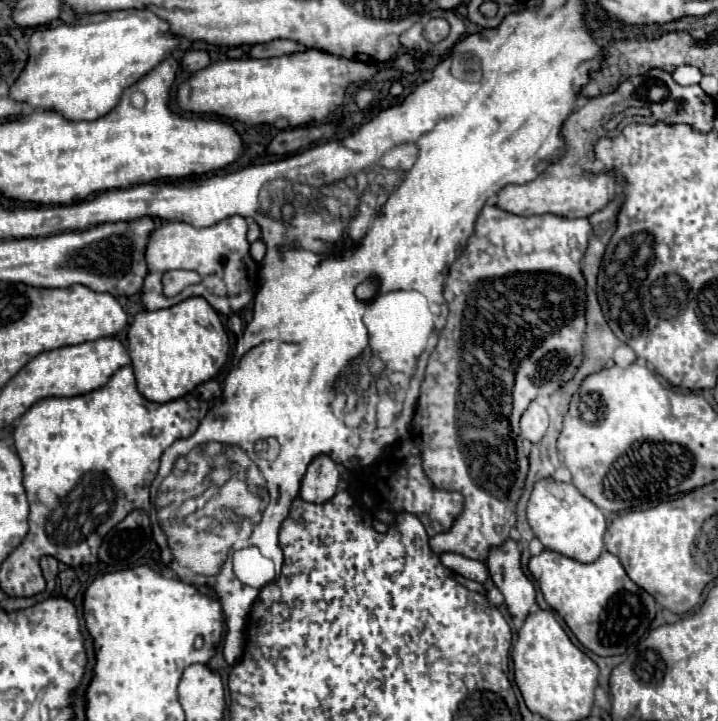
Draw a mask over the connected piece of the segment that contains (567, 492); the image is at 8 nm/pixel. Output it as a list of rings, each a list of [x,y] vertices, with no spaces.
[[[554,479],[536,481],[528,499],[526,517],[534,535],[550,551],[562,553],[580,563],[592,563],[604,551],[602,537],[606,531],[606,517],[572,483],[558,483]]]

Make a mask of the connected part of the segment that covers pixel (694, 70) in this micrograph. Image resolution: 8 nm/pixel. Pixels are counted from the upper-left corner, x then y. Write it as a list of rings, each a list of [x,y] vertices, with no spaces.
[[[682,65],[674,71],[674,81],[680,85],[692,85],[692,83],[700,83],[702,81],[702,71],[698,71],[698,67],[694,65]]]

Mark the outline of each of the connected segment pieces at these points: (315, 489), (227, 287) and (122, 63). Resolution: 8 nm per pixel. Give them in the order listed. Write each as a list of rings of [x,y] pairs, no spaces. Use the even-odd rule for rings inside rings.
[[[318,455],[302,479],[300,497],[310,503],[326,503],[340,485],[340,467],[328,455]]]
[[[240,215],[228,217],[212,227],[202,227],[202,229],[192,227],[188,223],[180,223],[180,221],[170,221],[154,229],[146,245],[148,275],[142,287],[142,303],[146,305],[146,309],[154,311],[162,307],[172,307],[194,295],[204,297],[222,315],[232,315],[242,307],[246,307],[252,301],[258,285],[258,263],[250,259],[250,251],[248,251],[250,243],[246,241],[246,231],[248,231],[246,219]],[[170,269],[196,271],[202,277],[200,287],[178,293],[176,297],[166,297],[160,287],[160,277],[164,275],[164,271],[170,271]],[[202,287],[208,291],[200,291]]]
[[[126,9],[126,11],[110,11],[96,13],[84,19],[78,19],[70,25],[58,25],[44,31],[34,31],[28,41],[30,59],[26,67],[18,75],[18,83],[10,87],[10,99],[26,103],[36,109],[50,109],[60,113],[70,121],[94,121],[106,113],[110,113],[126,87],[134,85],[148,71],[152,71],[166,53],[174,51],[178,41],[168,33],[168,23],[156,17],[148,9]]]

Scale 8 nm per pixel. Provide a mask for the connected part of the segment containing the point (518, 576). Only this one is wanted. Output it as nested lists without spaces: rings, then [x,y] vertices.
[[[506,539],[500,547],[492,547],[486,557],[486,565],[494,583],[504,595],[508,613],[512,617],[526,619],[530,607],[536,603],[536,591],[520,567],[518,543]]]

